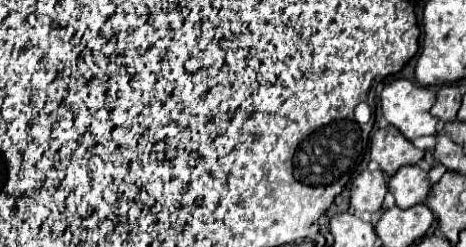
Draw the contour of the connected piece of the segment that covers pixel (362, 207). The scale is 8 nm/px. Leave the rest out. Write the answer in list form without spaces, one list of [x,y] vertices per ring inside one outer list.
[[[364,169],[354,181],[352,181],[352,195],[350,205],[358,213],[374,213],[382,207],[384,195],[386,195],[386,183],[388,175],[382,169]]]

